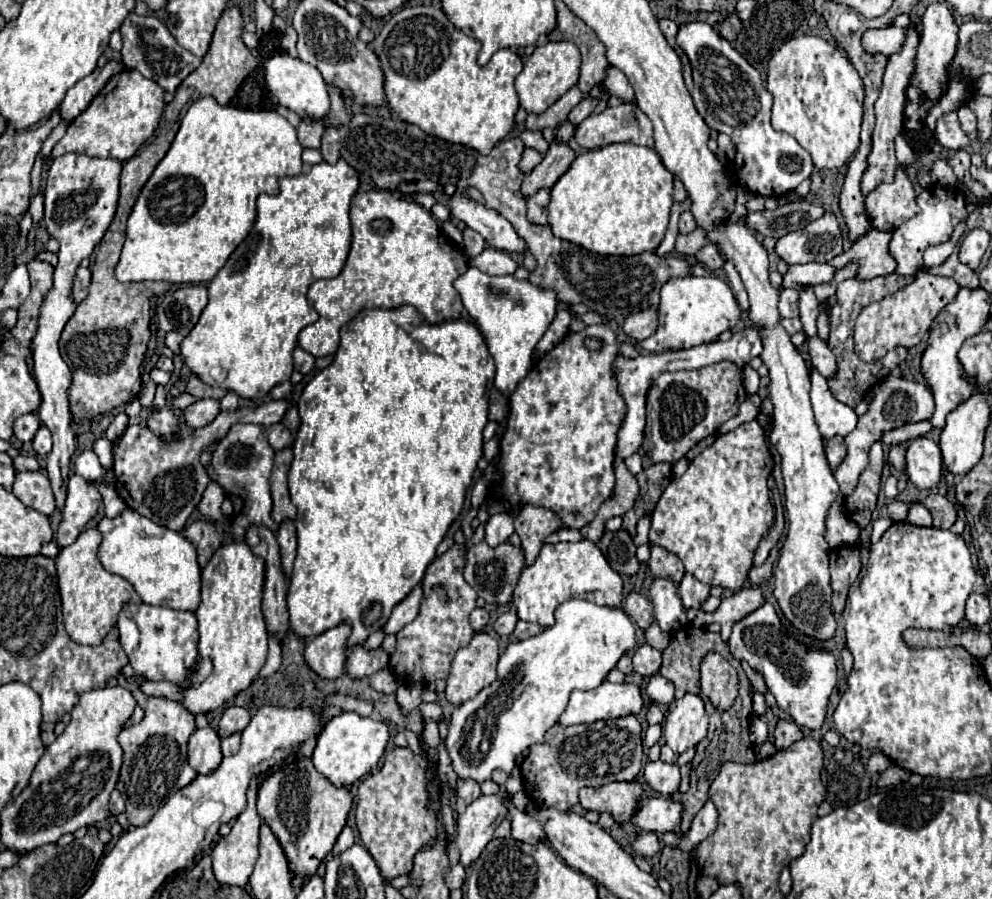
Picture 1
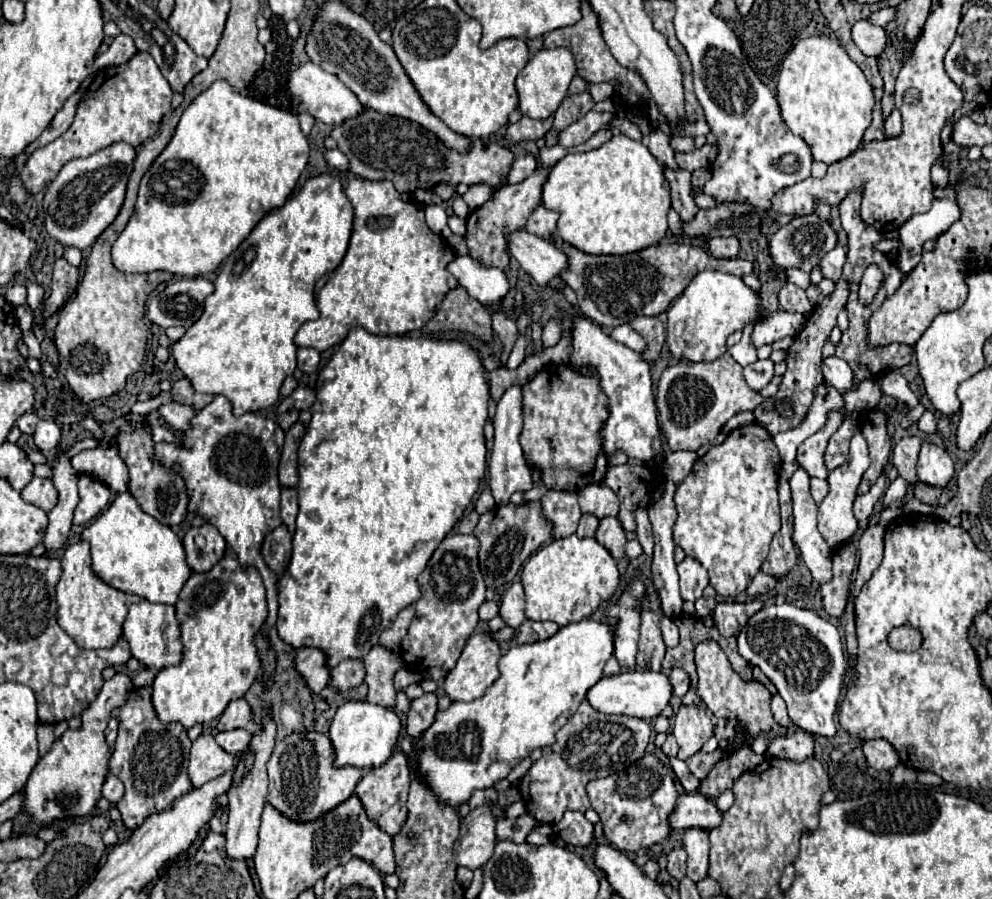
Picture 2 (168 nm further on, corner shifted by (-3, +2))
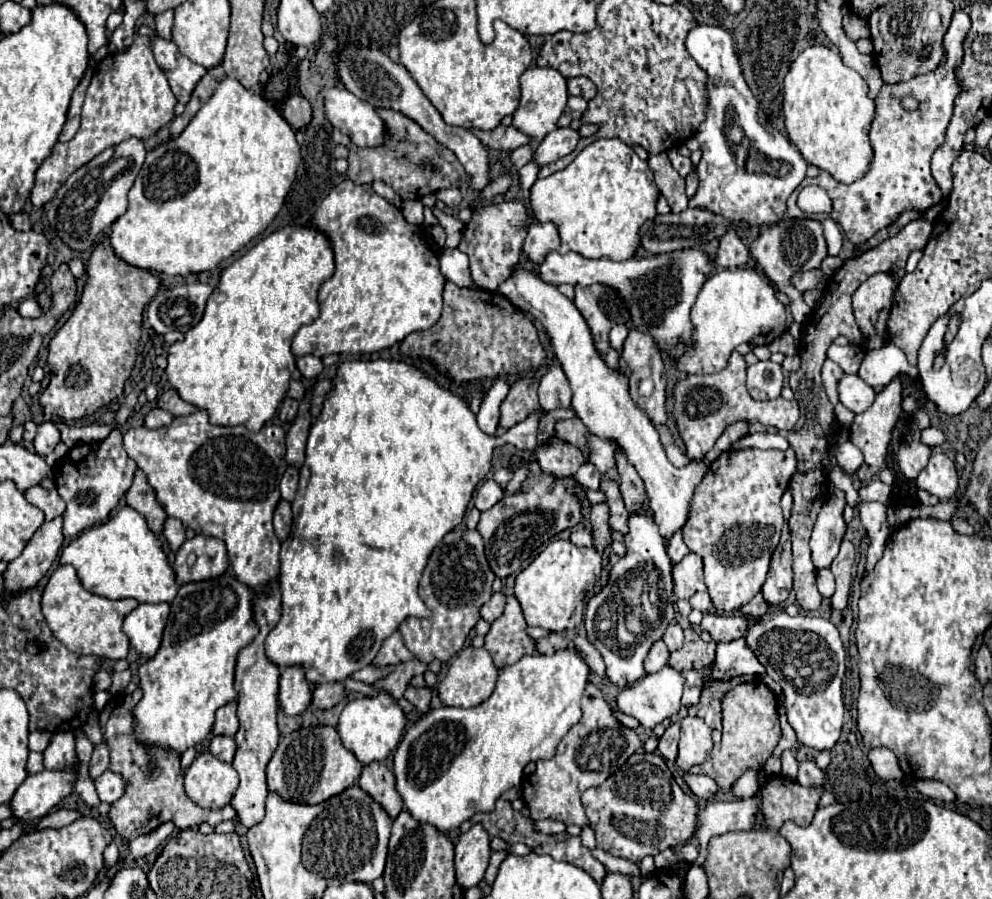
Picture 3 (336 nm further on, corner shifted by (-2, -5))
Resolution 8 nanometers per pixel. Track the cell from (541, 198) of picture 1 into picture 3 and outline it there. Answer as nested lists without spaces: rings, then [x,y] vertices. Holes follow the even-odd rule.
[[[534,221],[528,229],[522,251],[528,255],[528,259],[532,259],[536,265],[540,265],[540,263],[544,263],[546,255],[550,251],[558,251],[558,247],[560,247],[560,237],[558,237],[556,225]]]

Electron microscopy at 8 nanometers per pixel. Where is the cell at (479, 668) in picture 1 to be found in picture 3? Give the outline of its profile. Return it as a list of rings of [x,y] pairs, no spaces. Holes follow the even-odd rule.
[[[464,647],[458,655],[450,659],[450,667],[446,671],[446,677],[438,683],[438,697],[442,705],[452,705],[452,707],[476,707],[482,701],[486,701],[496,685],[498,669],[492,663],[492,657],[486,649],[476,649],[476,647]]]

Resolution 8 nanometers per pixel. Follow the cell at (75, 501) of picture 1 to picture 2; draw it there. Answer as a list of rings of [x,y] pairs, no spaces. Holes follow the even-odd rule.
[[[79,476],[79,506],[75,508],[75,524],[85,524],[93,520],[109,502],[111,490],[91,476]]]

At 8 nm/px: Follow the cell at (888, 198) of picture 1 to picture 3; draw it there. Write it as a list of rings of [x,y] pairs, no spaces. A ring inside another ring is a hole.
[[[956,11],[948,33],[944,35],[944,49],[948,53],[946,63],[942,63],[934,73],[918,75],[904,83],[884,83],[880,93],[876,95],[876,115],[870,131],[870,143],[874,147],[874,161],[868,173],[852,185],[838,183],[830,173],[820,171],[818,177],[806,177],[790,195],[788,199],[788,215],[790,217],[808,217],[816,221],[824,221],[832,217],[846,233],[846,237],[858,245],[872,237],[876,231],[888,227],[902,211],[916,209],[926,211],[942,201],[942,191],[930,173],[930,159],[932,153],[944,143],[946,127],[954,113],[954,99],[960,95],[960,83],[956,77],[958,63],[962,63],[962,51],[966,41],[966,31],[970,29],[970,17],[964,11]],[[912,95],[918,101],[914,111],[902,107],[902,99]],[[806,185],[822,187],[834,203],[834,211],[830,215],[814,213],[804,215],[798,209],[796,197]]]

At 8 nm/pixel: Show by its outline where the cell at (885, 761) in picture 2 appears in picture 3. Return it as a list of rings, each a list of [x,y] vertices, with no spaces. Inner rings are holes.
[[[886,747],[870,749],[868,759],[870,759],[872,767],[874,767],[874,773],[880,779],[902,779],[904,777],[904,773],[902,773],[902,769],[898,765],[898,759],[890,749],[886,749]]]

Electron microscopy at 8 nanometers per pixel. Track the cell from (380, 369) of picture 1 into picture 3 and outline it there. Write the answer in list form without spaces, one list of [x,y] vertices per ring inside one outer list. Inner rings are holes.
[[[346,361],[340,365],[334,381],[332,391],[324,399],[322,413],[318,421],[312,425],[308,435],[306,447],[306,461],[300,469],[300,483],[296,497],[292,501],[292,537],[282,543],[280,551],[280,591],[282,591],[282,619],[266,637],[266,657],[278,665],[300,665],[306,673],[306,681],[312,685],[328,683],[328,681],[342,681],[350,677],[354,671],[366,667],[376,657],[382,641],[392,635],[398,625],[406,617],[426,617],[430,611],[426,609],[424,601],[418,597],[418,581],[422,571],[428,563],[432,549],[438,541],[450,533],[456,525],[460,525],[468,501],[478,483],[484,481],[486,473],[490,471],[492,451],[496,447],[496,437],[482,433],[476,425],[474,413],[468,409],[468,401],[454,395],[448,389],[442,389],[436,381],[428,379],[422,371],[402,361]]]

